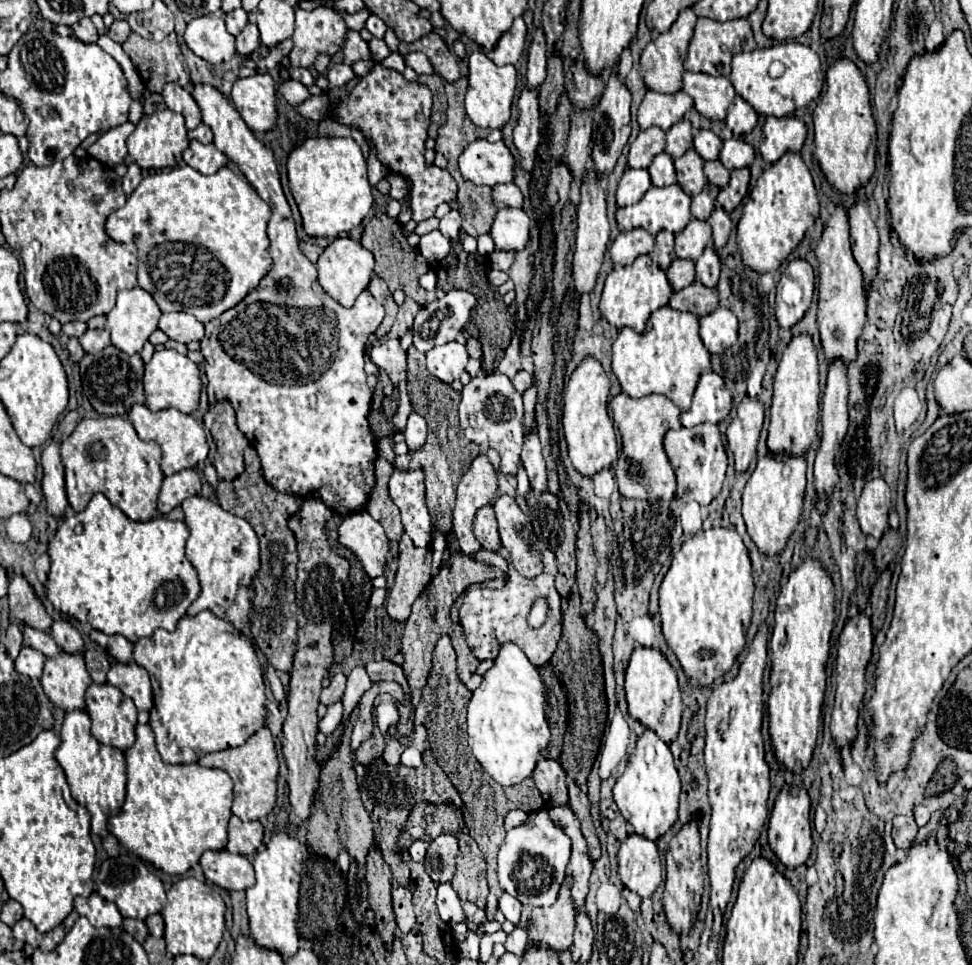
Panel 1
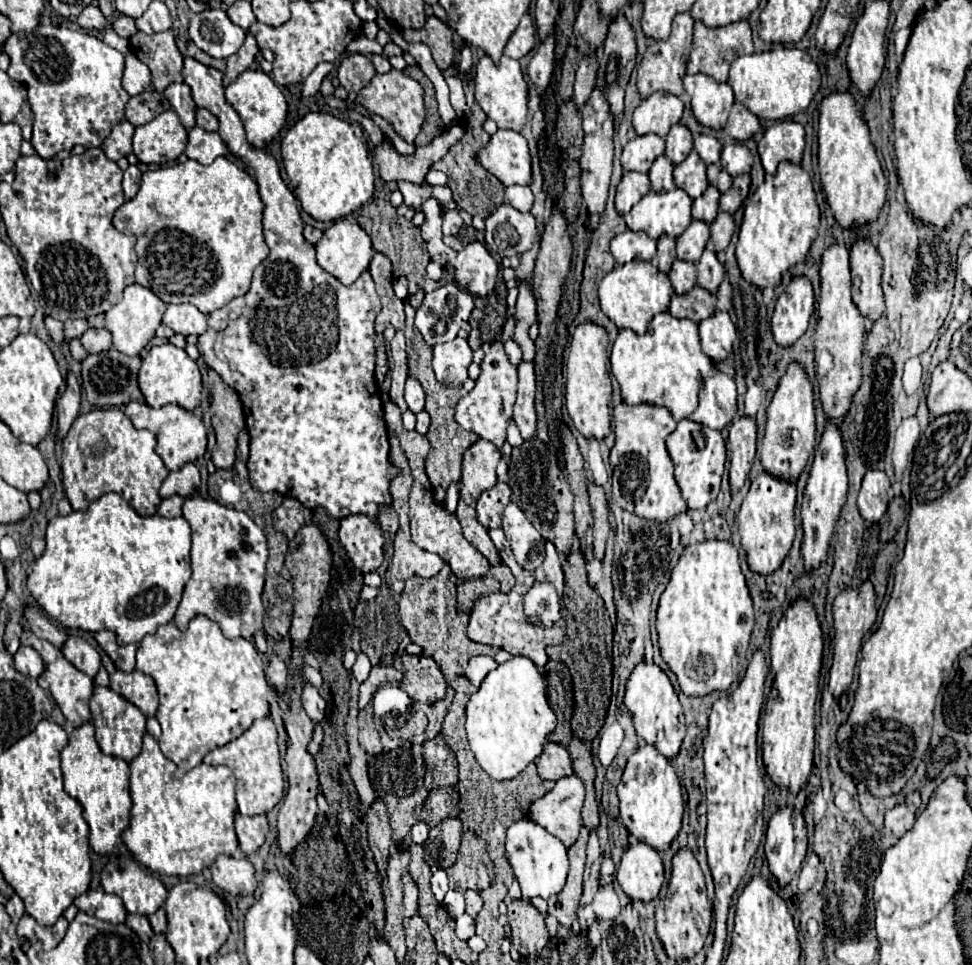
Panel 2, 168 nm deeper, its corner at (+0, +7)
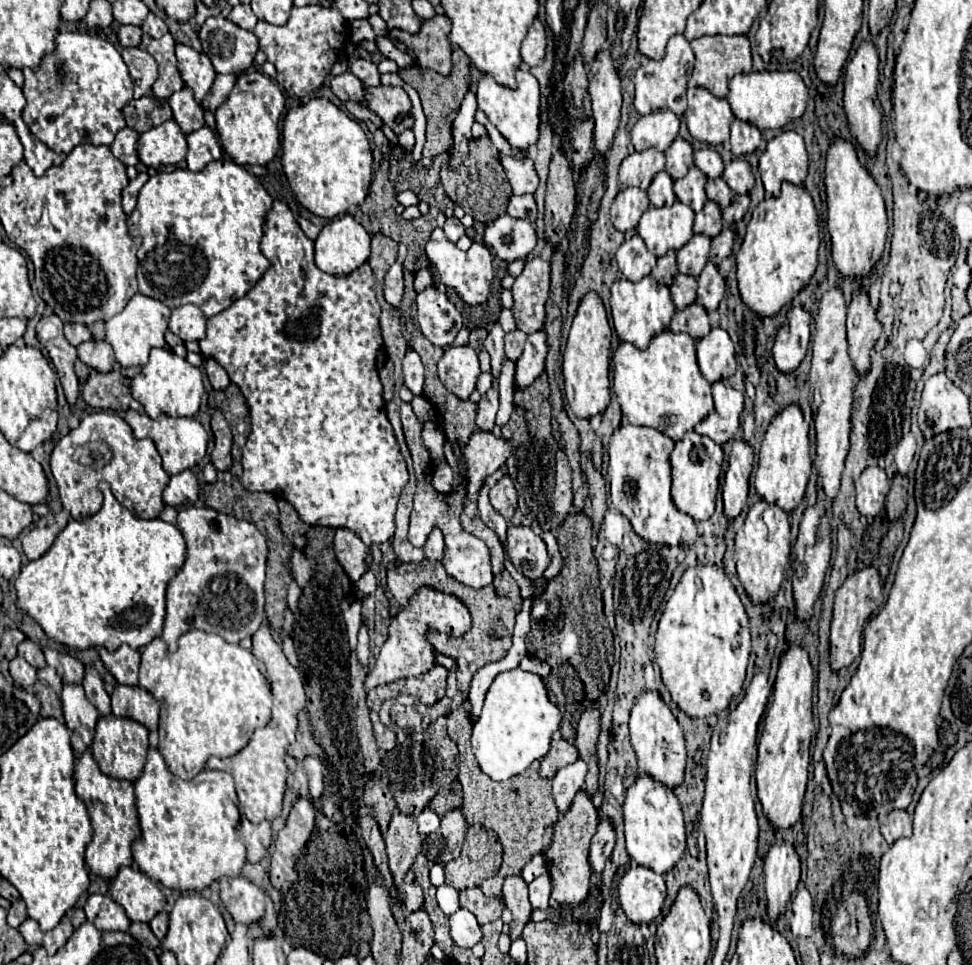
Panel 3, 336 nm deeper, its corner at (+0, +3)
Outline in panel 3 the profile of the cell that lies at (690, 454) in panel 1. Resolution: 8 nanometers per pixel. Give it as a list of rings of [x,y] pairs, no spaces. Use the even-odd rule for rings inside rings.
[[[689,432],[681,442],[675,444],[671,452],[671,468],[673,468],[671,498],[677,510],[689,514],[695,522],[707,520],[715,512],[715,496],[719,490],[721,464],[723,464],[723,450],[711,438],[699,436],[697,432]]]

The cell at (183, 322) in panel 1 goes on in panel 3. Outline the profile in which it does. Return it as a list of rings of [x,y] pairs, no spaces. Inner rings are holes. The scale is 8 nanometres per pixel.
[[[185,304],[185,306],[179,306],[179,308],[171,310],[169,328],[183,342],[201,340],[201,338],[205,338],[205,322],[207,322],[207,318],[201,314],[199,306]]]

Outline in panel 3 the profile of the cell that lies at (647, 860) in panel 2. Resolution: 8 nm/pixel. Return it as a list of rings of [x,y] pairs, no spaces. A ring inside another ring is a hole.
[[[633,864],[619,884],[619,904],[633,924],[651,924],[665,904],[665,880],[653,870]]]

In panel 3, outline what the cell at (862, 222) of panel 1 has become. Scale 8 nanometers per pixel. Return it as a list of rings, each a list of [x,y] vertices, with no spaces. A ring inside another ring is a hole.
[[[857,292],[847,308],[847,342],[849,342],[849,358],[857,376],[865,376],[871,360],[869,352],[879,340],[883,326],[877,318],[877,310],[871,306],[869,296],[865,292]]]

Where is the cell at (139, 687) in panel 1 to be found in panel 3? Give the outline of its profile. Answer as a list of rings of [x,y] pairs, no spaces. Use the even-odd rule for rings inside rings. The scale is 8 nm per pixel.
[[[117,686],[111,694],[111,706],[117,718],[131,718],[143,724],[147,730],[157,730],[159,704],[145,688]]]

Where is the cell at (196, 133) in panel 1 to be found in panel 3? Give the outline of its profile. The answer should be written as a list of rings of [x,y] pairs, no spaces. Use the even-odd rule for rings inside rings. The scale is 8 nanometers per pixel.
[[[217,74],[213,86],[211,86],[211,92],[207,94],[207,98],[203,100],[203,108],[209,108],[209,110],[215,110],[217,106],[221,106],[221,102],[225,102],[229,90],[235,86],[235,80],[237,80],[237,74]]]

